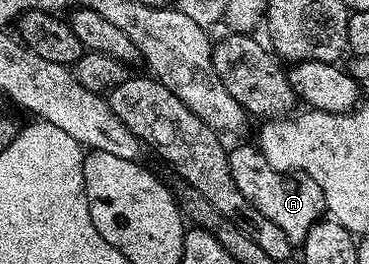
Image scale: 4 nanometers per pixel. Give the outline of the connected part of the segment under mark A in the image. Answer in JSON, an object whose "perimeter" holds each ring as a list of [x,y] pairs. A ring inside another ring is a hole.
{"perimeter":[[[257,146],[230,147],[230,168],[232,181],[236,181],[236,189],[248,197],[248,201],[262,216],[284,229],[284,237],[292,245],[301,245],[308,231],[327,214],[324,193],[320,193],[320,185],[312,181],[312,177],[297,173],[283,173],[272,169],[262,156]]]}

